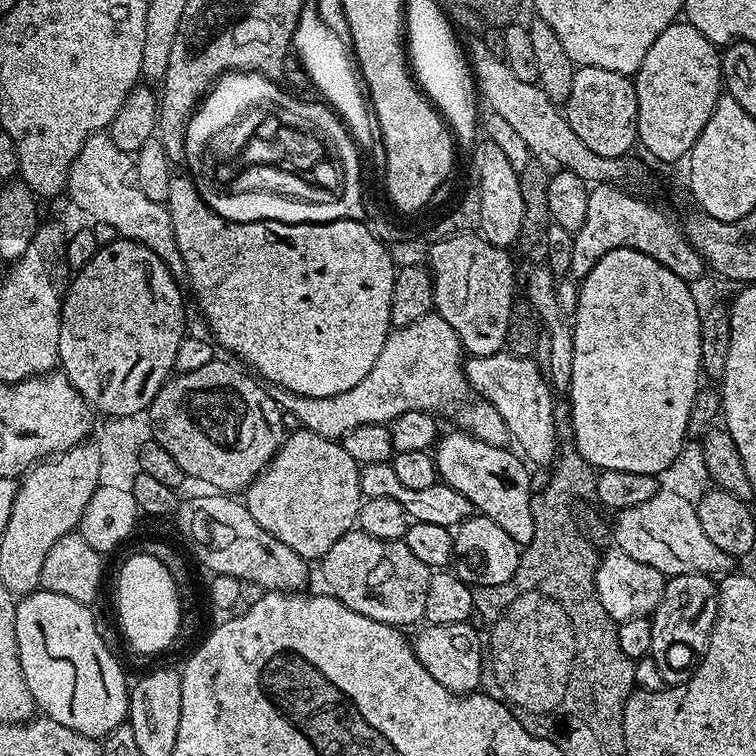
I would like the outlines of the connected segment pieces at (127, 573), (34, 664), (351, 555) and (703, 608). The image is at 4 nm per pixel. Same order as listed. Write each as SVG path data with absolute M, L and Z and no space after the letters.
M136 550L116 576L116 616L128 644L144 656L164 652L181 635L182 605L174 578L158 558Z
M43 590L29 592L16 605L16 637L22 674L26 678L26 686L30 686L37 709L54 722L62 722L62 726L78 730L78 734L103 738L127 721L130 684L124 681L119 662L112 657L107 642L100 637L92 610L89 605L74 602L74 598L66 598L66 594Z
M353 530L342 534L319 561L324 584L329 593L350 610L383 624L419 625L426 610L426 590L433 569L427 568L403 540L383 540Z
M702 572L670 576L665 579L664 597L660 599L660 604L650 617L652 622L650 657L657 664L668 686L677 683L676 672L687 673L708 649L712 627L716 625L717 591L717 581Z

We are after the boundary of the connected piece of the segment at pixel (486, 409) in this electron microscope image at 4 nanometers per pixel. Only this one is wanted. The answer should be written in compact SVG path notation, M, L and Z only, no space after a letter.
M429 314L418 318L418 322L410 322L410 326L392 328L382 346L382 354L378 354L378 362L374 362L374 366L370 366L370 374L366 374L366 378L362 378L362 382L358 382L358 386L354 386L350 390L342 390L342 394L334 394L326 398L310 398L275 386L269 387L268 393L270 398L274 398L274 402L280 407L281 412L287 414L291 419L293 416L300 423L297 425L303 431L313 432L327 440L339 441L350 430L354 430L358 426L391 425L392 421L410 410L422 410L439 414L441 417L443 417L442 415L449 416L450 419L456 420L455 427L459 431L466 432L469 436L477 436L482 442L490 442L490 446L509 447L512 435L506 422L502 422L502 414L498 414L498 410L494 410L491 402L485 400L483 396L477 395L468 384L467 375L464 373L465 361L466 353L460 347L458 334L454 334L454 326L450 326L450 322L446 322L446 318Z

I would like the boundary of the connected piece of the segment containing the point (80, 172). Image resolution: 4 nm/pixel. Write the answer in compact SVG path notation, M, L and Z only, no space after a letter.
M107 131L95 132L78 150L78 158L70 166L66 196L69 196L86 215L89 221L106 222L114 226L117 237L133 240L146 246L177 278L184 276L182 254L178 254L178 242L174 242L174 226L164 204L150 202L146 194L130 177L134 172L134 160L129 153L118 150Z

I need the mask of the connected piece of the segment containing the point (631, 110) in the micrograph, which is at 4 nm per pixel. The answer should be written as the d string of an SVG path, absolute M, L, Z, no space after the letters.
M577 67L574 74L574 87L566 105L566 115L570 130L594 150L606 158L627 157L628 152L638 144L636 123L638 122L638 98L635 83L629 77L614 70Z

